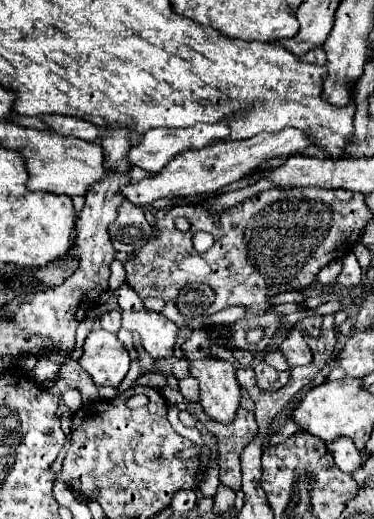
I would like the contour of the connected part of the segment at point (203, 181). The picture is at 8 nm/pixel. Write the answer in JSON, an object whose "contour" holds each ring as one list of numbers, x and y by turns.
{"contour":[[286,127,278,133,258,133,250,139,240,139,240,141,220,141,216,145,210,145,206,149,198,149,198,151,184,151,180,153,174,161,170,161,168,167,164,167,156,177,152,179,144,179,136,185,124,185,120,189,120,193,136,203,136,205,148,205,156,199,162,197,186,197,186,195,200,195,200,193,214,193,222,187,226,187,228,183,240,181,244,177,244,173,252,173,256,167,276,159,276,157,288,157,294,151,300,149,308,149,312,147,314,141,312,137,308,137,304,131,294,129,294,127]]}

